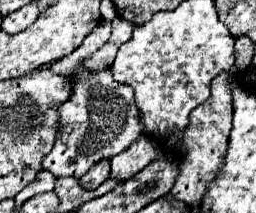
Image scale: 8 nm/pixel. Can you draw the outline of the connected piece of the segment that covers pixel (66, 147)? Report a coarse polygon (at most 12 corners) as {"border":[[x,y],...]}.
{"border":[[102,21],[48,65],[72,79],[42,167],[80,179],[144,135],[134,89],[84,67]]}

